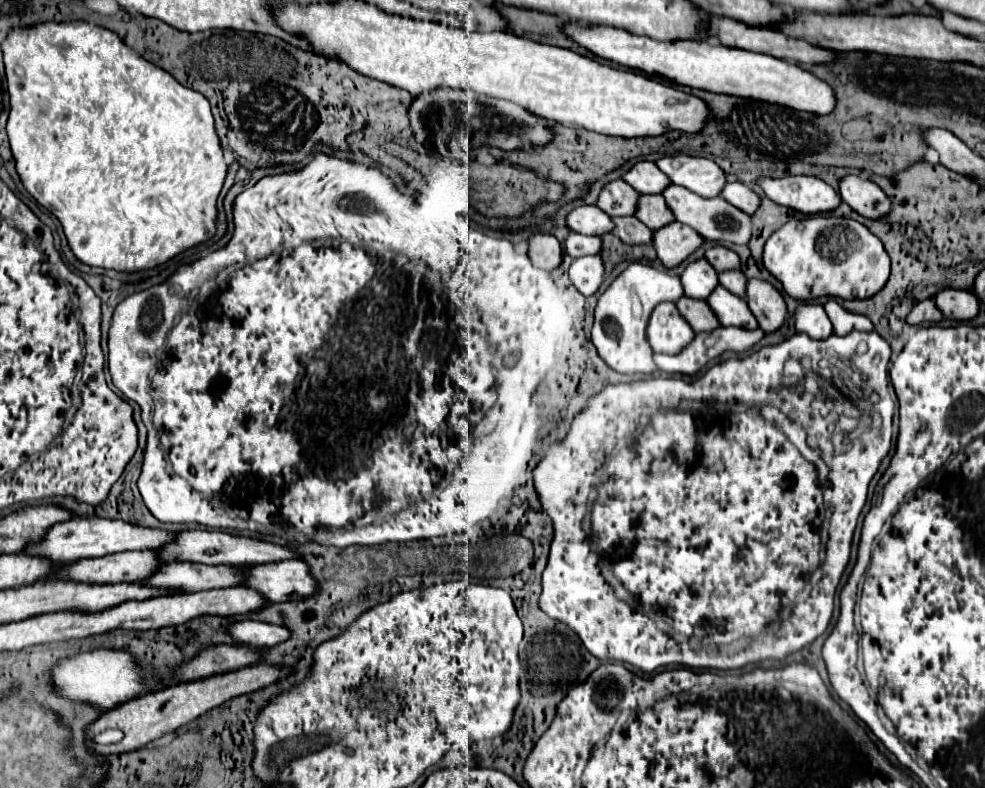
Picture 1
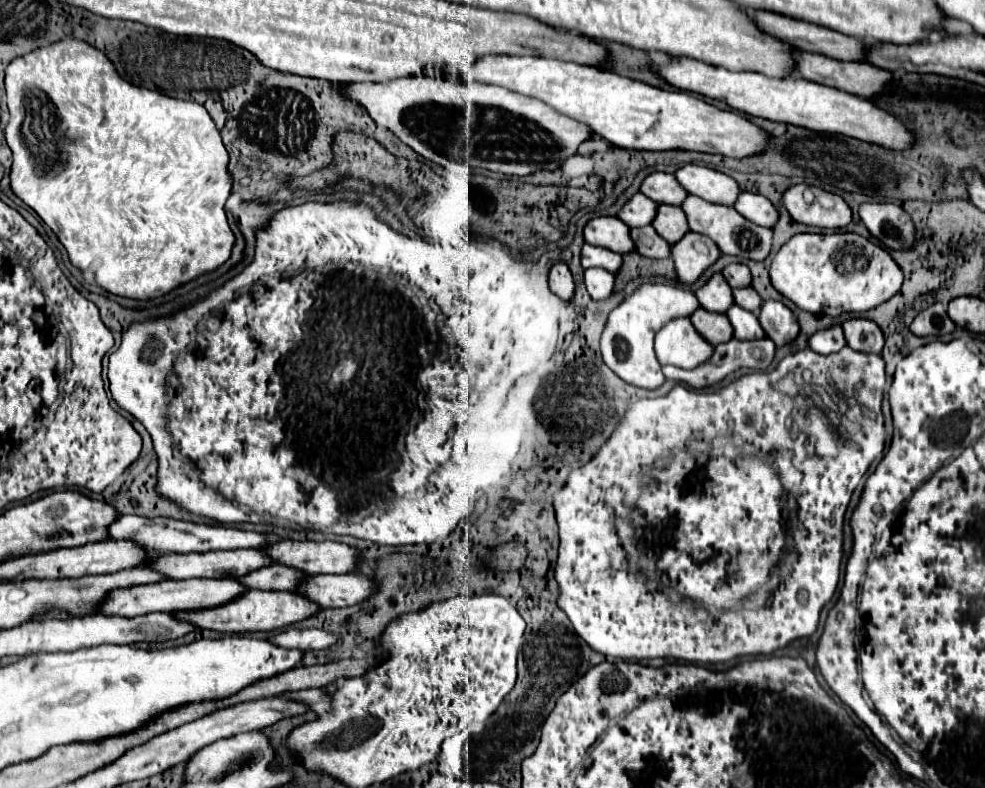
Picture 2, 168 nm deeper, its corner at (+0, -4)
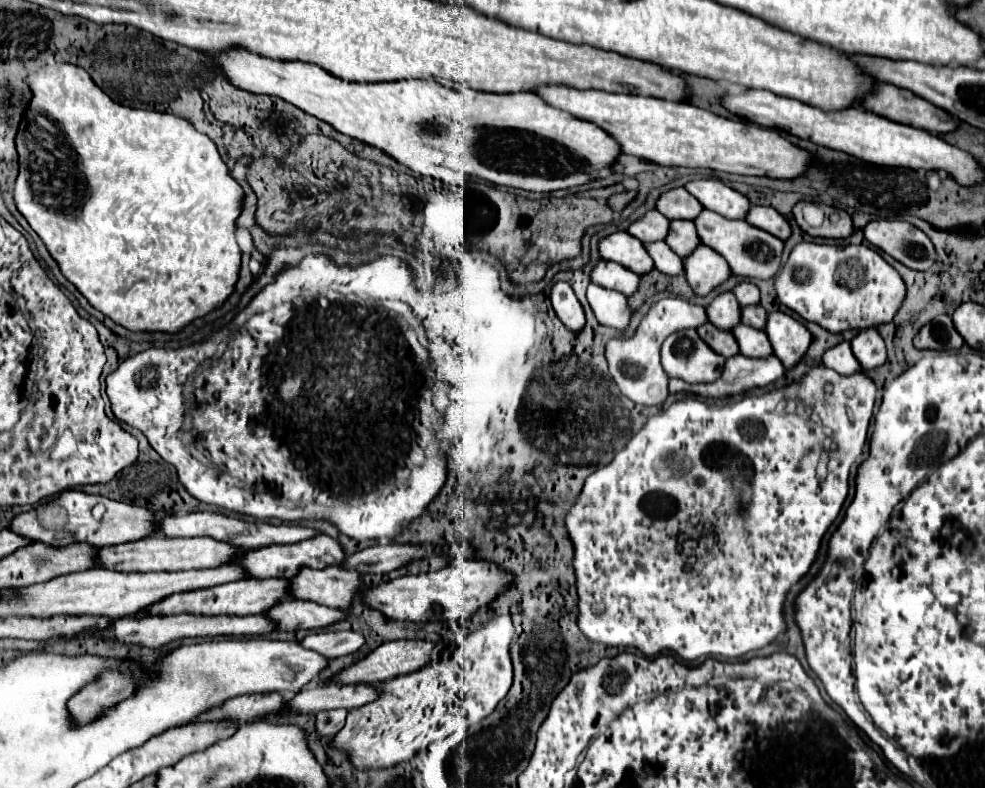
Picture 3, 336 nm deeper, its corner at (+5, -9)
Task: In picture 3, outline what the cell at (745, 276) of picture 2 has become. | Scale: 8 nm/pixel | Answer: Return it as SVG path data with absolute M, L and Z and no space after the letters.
M740 282L734 286L734 296L738 298L740 306L750 306L750 304L758 304L760 302L760 292L752 282Z

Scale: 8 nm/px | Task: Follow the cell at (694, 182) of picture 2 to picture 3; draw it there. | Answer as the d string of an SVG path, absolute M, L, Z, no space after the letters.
M692 180L684 186L692 196L698 198L704 208L710 208L718 214L724 214L726 218L744 218L746 210L750 208L750 202L740 192L732 190L720 180Z

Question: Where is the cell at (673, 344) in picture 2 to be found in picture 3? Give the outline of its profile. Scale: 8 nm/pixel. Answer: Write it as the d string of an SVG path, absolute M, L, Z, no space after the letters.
M694 328L670 334L662 344L660 356L664 372L684 382L712 382L726 360L710 350Z

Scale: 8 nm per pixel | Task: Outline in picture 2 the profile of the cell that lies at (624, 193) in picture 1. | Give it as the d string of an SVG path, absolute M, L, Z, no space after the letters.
M637 193L619 213L619 219L623 223L627 223L629 227L643 227L643 225L651 225L655 219L659 203L651 201L649 197L645 197L643 193Z

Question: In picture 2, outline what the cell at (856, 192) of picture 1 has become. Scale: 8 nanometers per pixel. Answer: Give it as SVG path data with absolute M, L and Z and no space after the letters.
M865 203L859 209L861 221L865 223L865 227L869 229L869 233L873 237L877 237L885 247L889 249L897 249L897 251L907 251L913 247L915 241L915 225L911 225L911 217L907 217L907 213L893 203Z

